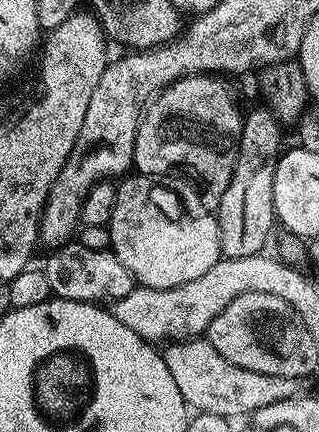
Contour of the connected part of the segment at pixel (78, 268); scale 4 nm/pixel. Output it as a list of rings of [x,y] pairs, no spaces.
[[[63,243],[55,246],[51,252],[42,262],[42,268],[50,282],[53,298],[61,301],[115,303],[130,295],[134,288],[132,276],[111,251],[90,251],[90,247],[79,243]]]

